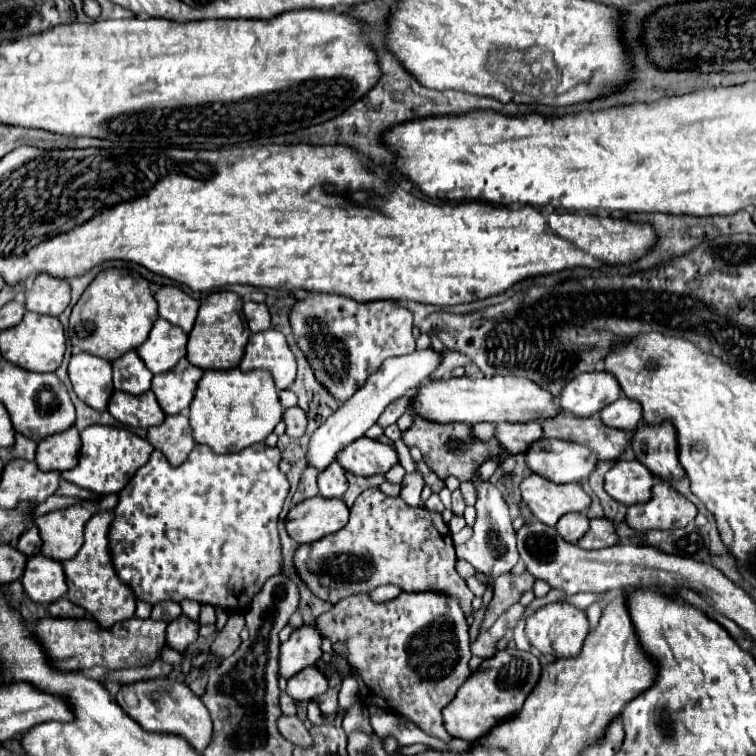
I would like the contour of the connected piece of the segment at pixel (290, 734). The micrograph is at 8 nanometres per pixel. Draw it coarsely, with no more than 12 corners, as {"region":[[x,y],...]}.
{"region":[[299,717],[279,719],[279,731],[301,749],[313,745]]}

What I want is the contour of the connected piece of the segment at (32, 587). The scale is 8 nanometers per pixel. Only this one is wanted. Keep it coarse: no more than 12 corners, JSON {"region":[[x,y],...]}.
{"region":[[43,553],[27,561],[21,583],[49,605],[67,593],[63,565]]}

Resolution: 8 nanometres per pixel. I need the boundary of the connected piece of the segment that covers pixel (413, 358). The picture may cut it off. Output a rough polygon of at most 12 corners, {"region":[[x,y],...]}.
{"region":[[433,349],[387,359],[311,437],[325,469],[437,369]]}

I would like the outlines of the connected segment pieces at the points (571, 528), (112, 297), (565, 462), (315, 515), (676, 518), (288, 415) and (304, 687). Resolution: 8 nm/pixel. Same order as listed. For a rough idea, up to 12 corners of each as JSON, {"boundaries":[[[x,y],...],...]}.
{"boundaries":[[[567,513],[557,529],[565,541],[577,543],[589,529],[585,513]],[[105,269],[75,303],[69,339],[115,361],[147,341],[149,283]],[[545,437],[527,449],[533,473],[559,485],[597,467],[587,447]],[[311,497],[285,517],[289,537],[315,543],[343,529],[343,499]],[[665,481],[651,501],[631,505],[625,523],[639,533],[691,523],[697,507]],[[301,407],[285,409],[289,437],[303,437],[307,415]],[[305,667],[287,681],[295,701],[317,699],[327,691],[327,677]]]}

